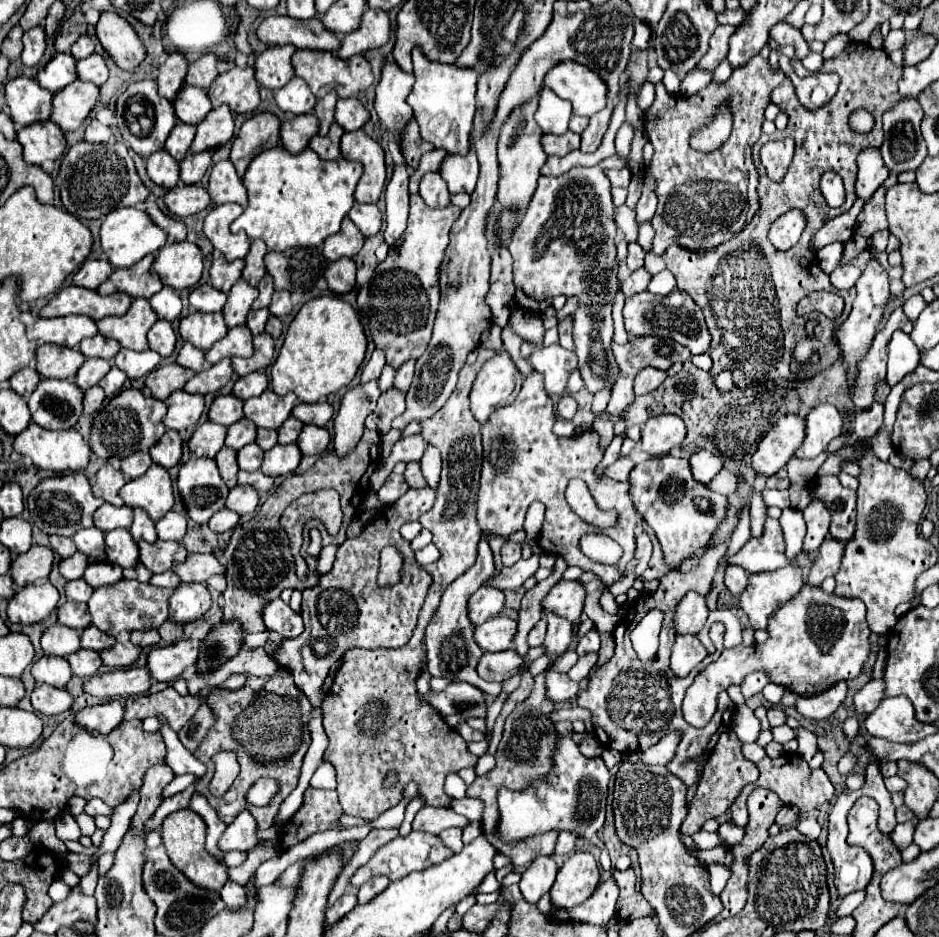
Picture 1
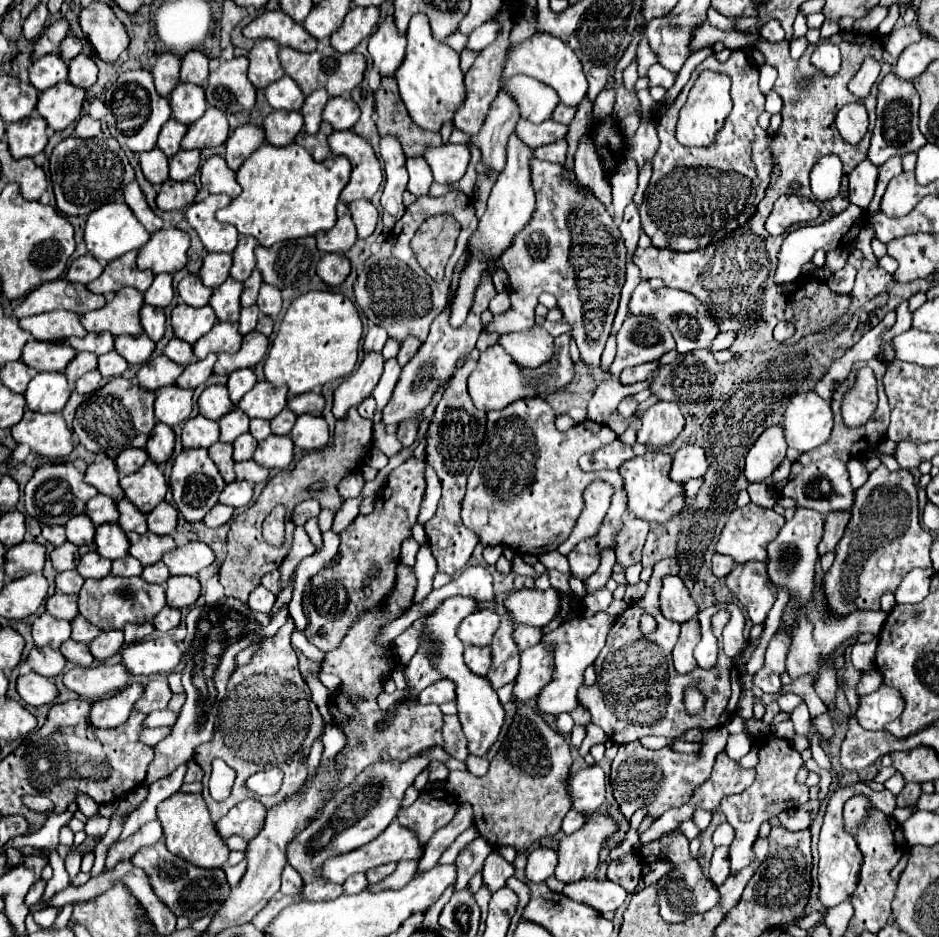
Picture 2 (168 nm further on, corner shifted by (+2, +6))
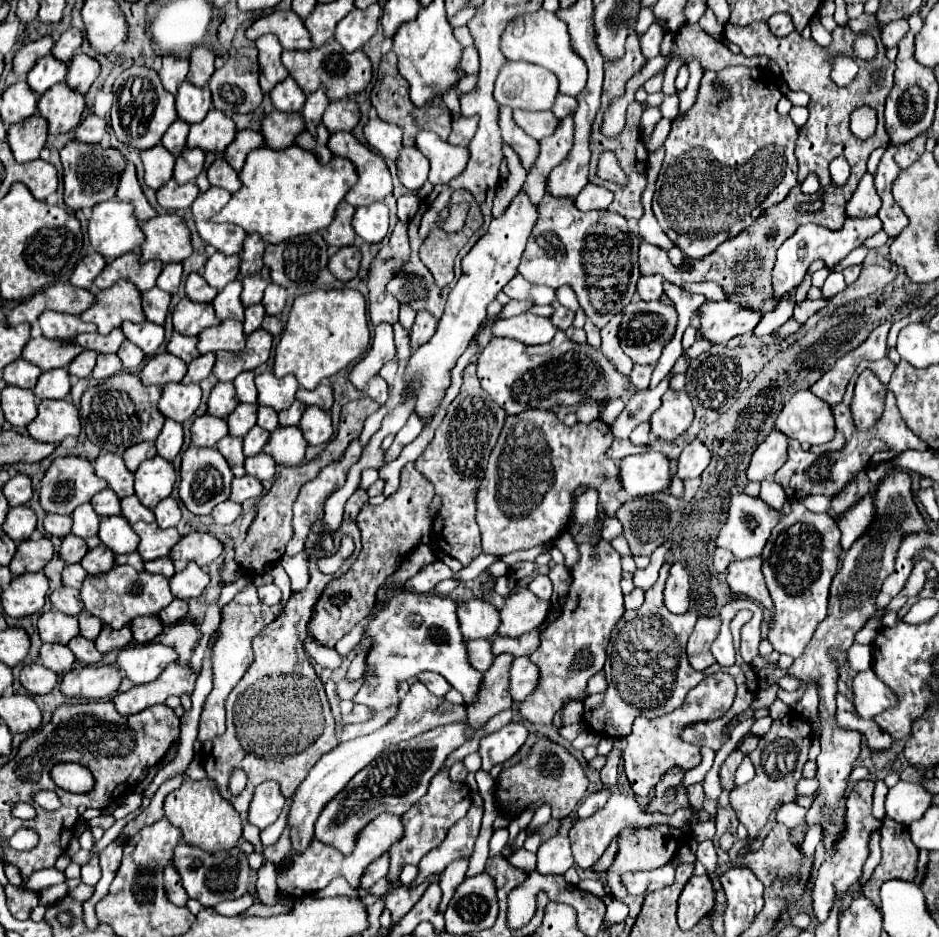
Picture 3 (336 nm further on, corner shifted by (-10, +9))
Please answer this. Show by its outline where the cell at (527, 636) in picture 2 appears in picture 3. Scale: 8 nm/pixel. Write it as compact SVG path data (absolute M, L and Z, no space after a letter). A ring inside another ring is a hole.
M539 629L523 633L519 637L493 637L493 653L511 653L515 657L519 655L529 655L539 647Z

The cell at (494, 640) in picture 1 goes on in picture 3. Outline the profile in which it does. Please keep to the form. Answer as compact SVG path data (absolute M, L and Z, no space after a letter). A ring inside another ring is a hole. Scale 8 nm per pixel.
M471 599L459 605L459 625L465 639L493 639L499 631L499 611L483 599Z

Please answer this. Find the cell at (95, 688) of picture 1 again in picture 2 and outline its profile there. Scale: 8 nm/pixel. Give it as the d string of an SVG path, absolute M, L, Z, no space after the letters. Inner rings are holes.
M97 664L97 666L75 666L63 676L63 684L67 690L75 692L81 698L95 700L113 690L121 690L127 684L127 668L123 664Z

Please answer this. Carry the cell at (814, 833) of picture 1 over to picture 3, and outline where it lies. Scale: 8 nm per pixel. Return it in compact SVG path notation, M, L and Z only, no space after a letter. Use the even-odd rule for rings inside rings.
M789 803L789 805L781 805L777 809L777 821L787 825L787 827L797 827L801 823L805 823L805 815L807 815L807 809L803 809L801 805L797 803Z

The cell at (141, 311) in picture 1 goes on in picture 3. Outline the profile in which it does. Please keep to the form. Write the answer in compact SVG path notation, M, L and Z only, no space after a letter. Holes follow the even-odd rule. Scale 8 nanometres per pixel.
M117 281L117 285L95 293L95 297L97 301L81 313L81 319L95 323L101 335L121 327L125 321L143 323L147 319L141 309L141 291L131 281Z

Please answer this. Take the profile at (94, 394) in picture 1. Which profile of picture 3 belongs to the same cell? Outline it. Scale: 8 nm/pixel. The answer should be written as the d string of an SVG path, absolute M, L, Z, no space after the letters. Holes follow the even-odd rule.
M99 355L97 357L97 365L93 369L93 379L95 381L103 381L103 379L109 379L113 375L117 375L121 371L121 361L117 355Z

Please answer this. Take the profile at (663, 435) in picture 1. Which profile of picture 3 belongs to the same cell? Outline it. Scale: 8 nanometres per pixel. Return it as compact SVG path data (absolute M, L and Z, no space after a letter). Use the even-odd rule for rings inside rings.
M667 391L663 395L661 407L651 415L651 433L663 441L673 441L683 431L687 431L691 423L693 423L693 405L691 405L689 395L685 391Z

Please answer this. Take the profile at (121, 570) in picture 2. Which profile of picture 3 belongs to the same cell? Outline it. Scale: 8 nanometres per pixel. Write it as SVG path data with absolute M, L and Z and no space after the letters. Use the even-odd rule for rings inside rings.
M131 553L131 555L117 555L115 557L115 565L131 565L137 571L143 571L143 559L139 553Z

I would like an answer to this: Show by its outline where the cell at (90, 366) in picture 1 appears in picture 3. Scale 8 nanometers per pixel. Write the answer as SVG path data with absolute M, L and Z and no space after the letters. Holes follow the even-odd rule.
M87 349L87 351L83 351L79 357L75 357L73 361L71 361L71 365L69 365L69 373L73 375L73 377L89 377L91 375L91 371L93 371L93 367L95 367L95 361L97 361L97 351L91 351L91 349Z

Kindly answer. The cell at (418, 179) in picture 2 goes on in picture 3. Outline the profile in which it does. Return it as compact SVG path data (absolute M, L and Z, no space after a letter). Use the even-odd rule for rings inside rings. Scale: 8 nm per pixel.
M403 147L397 159L397 167L401 183L411 191L419 191L427 181L429 159L423 157L423 153L417 147Z

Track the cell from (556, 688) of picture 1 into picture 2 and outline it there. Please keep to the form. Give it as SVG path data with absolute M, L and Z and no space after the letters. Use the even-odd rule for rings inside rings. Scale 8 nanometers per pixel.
M537 644L521 652L521 668L515 678L513 696L519 702L533 700L545 684L549 684L549 676L553 672L551 654L545 650L545 646Z

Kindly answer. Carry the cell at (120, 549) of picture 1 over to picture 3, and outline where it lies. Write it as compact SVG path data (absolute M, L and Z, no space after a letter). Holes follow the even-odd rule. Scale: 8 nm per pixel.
M121 515L101 517L99 539L115 555L129 555L129 553L137 551L137 545L139 545L137 533L131 529L129 521L125 521L125 517L121 517Z

